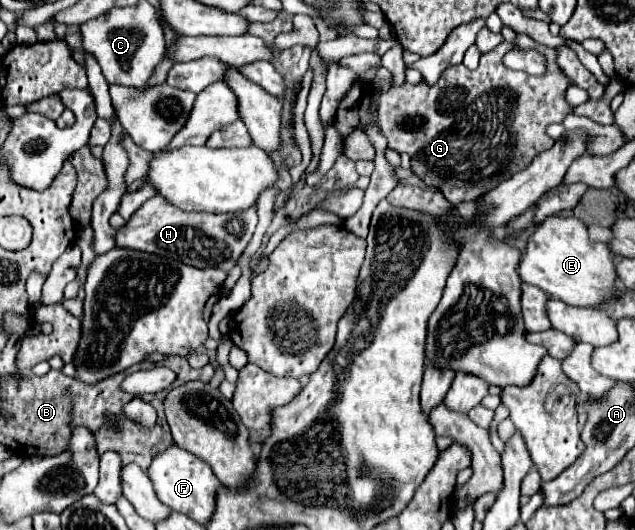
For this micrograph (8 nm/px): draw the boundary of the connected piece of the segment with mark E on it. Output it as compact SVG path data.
M546 217L528 237L518 263L518 275L524 283L536 285L550 297L576 307L596 307L616 291L616 271L606 243L592 241L586 225L576 217Z

